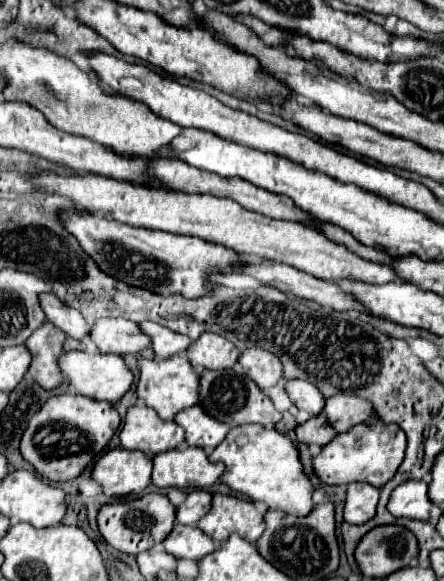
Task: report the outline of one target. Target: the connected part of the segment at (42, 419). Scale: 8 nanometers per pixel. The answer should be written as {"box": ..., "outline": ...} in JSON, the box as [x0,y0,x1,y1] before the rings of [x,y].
{"box":[19,393,121,483],"outline":[[[75,393],[53,395],[41,405],[41,411],[29,419],[29,427],[21,437],[19,451],[41,477],[49,479],[51,483],[69,481],[75,479],[93,461],[93,457],[103,451],[119,423],[121,417],[111,403],[95,401]]]}

